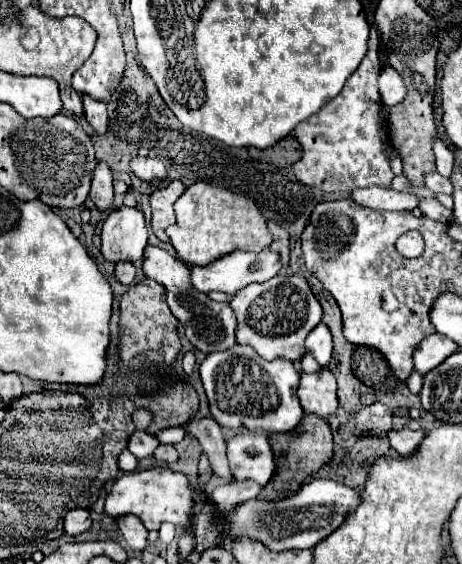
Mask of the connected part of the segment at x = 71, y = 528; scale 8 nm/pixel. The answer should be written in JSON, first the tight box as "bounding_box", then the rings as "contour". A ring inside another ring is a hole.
{"bounding_box":[64,508,92,536],"contour":[[[74,508],[64,518],[64,532],[68,536],[84,534],[86,530],[90,530],[90,526],[92,526],[92,518],[90,518],[90,512],[84,508]]]}

